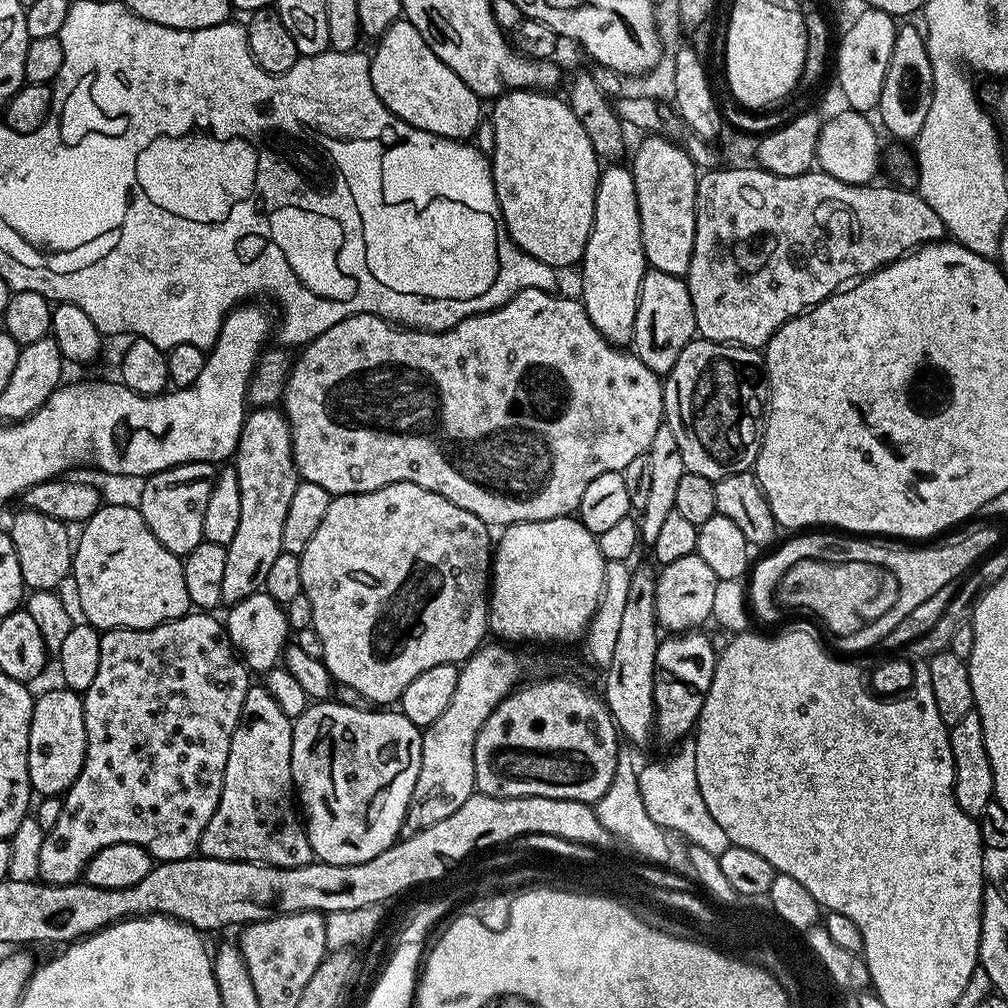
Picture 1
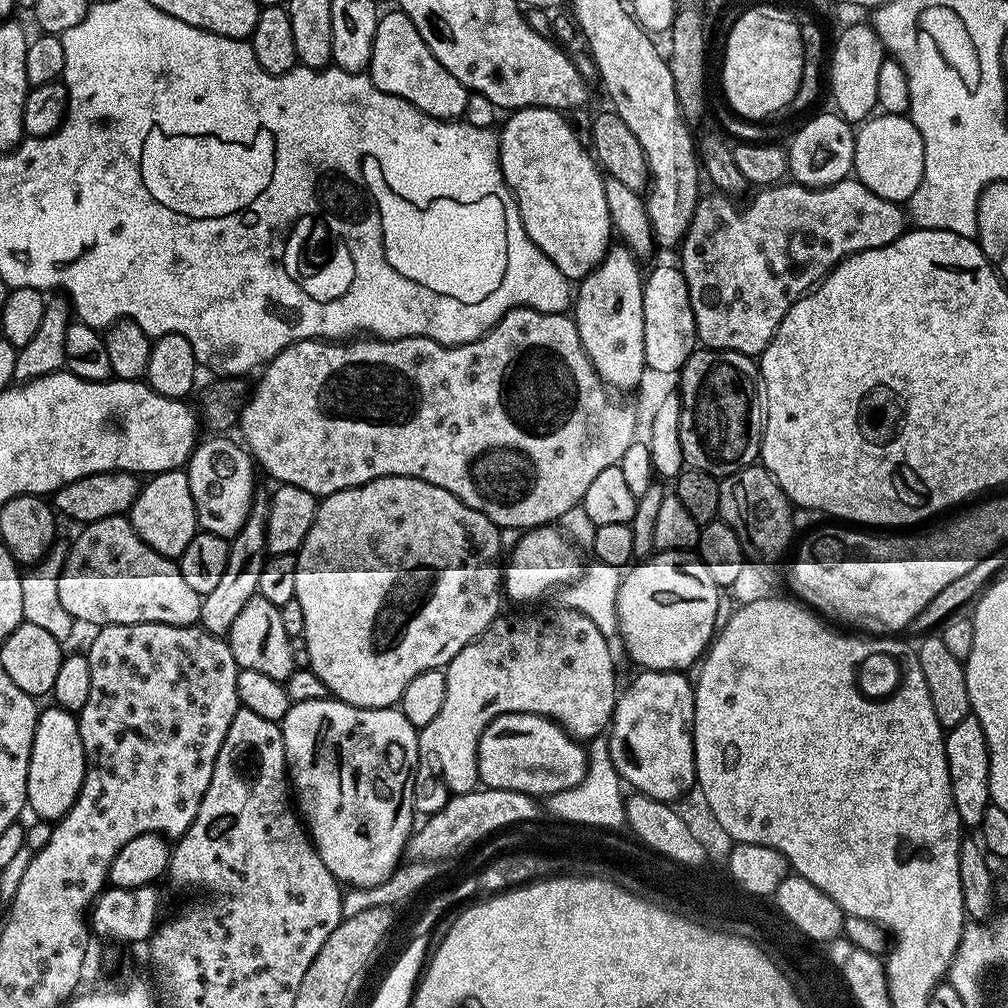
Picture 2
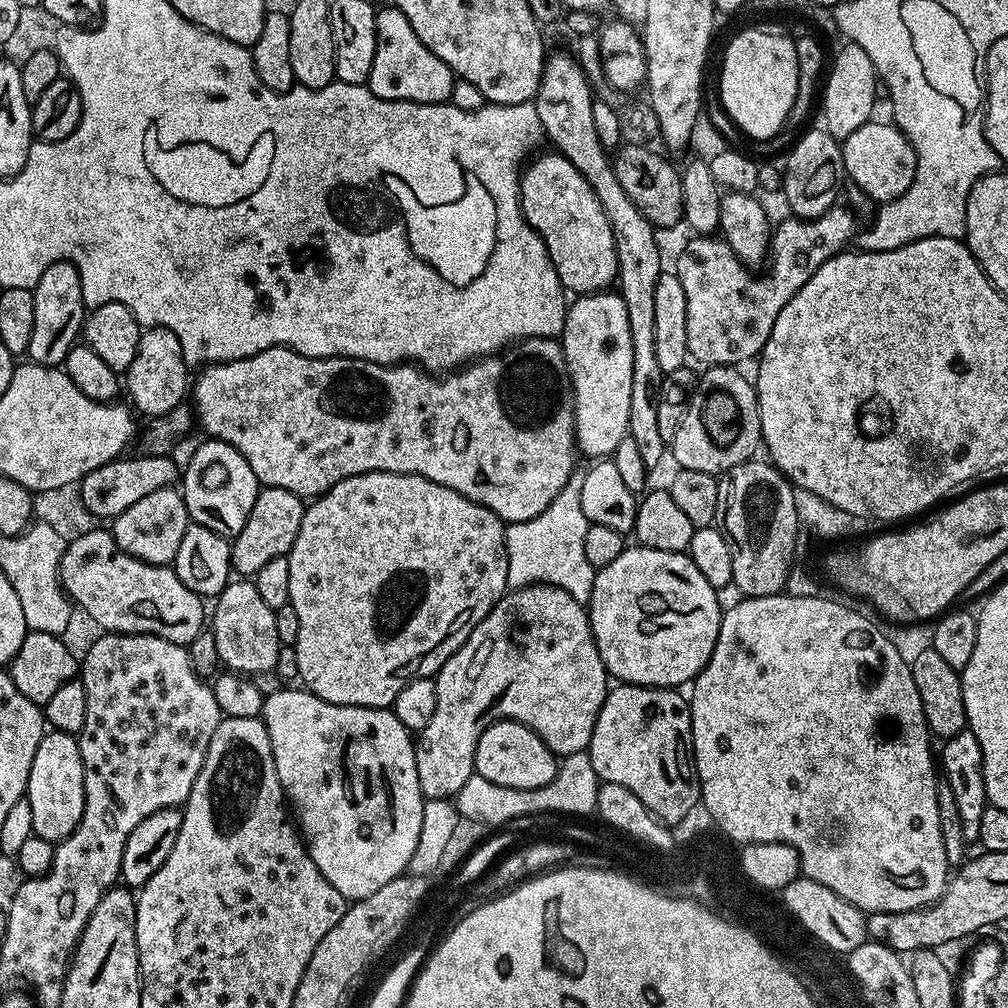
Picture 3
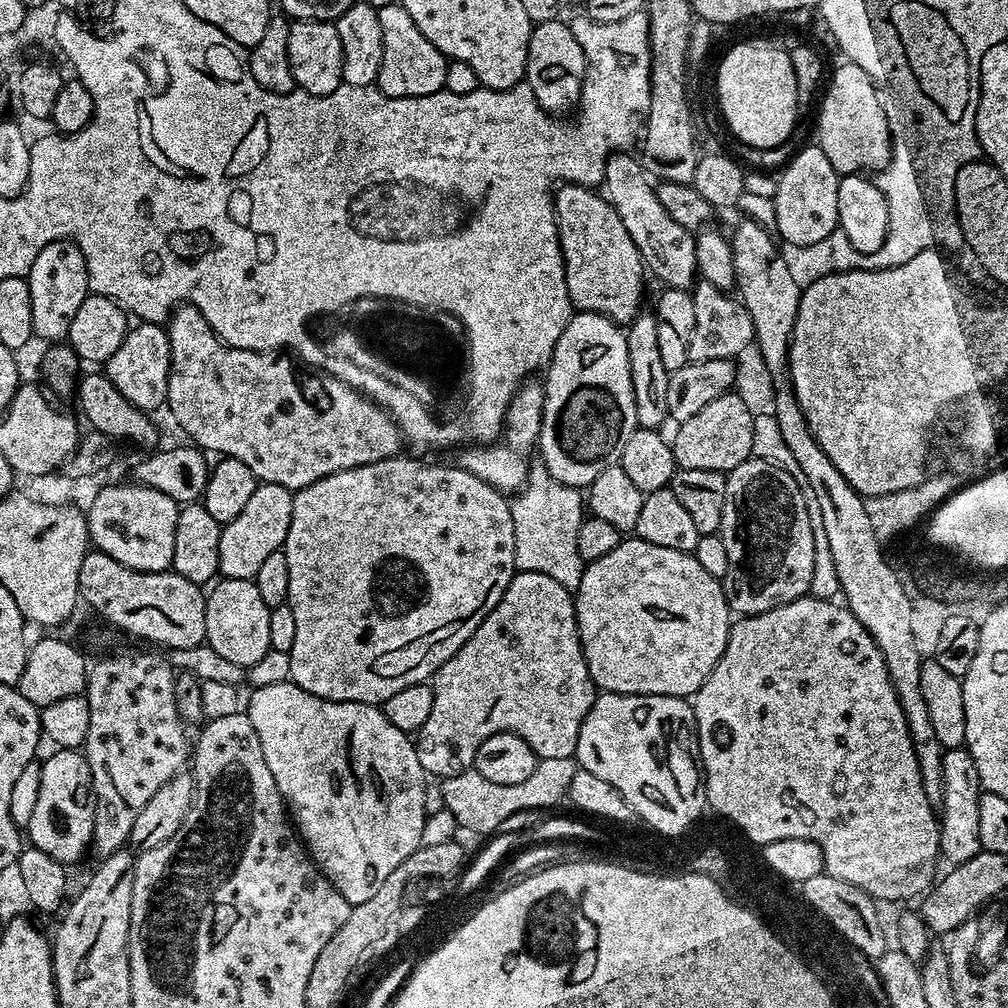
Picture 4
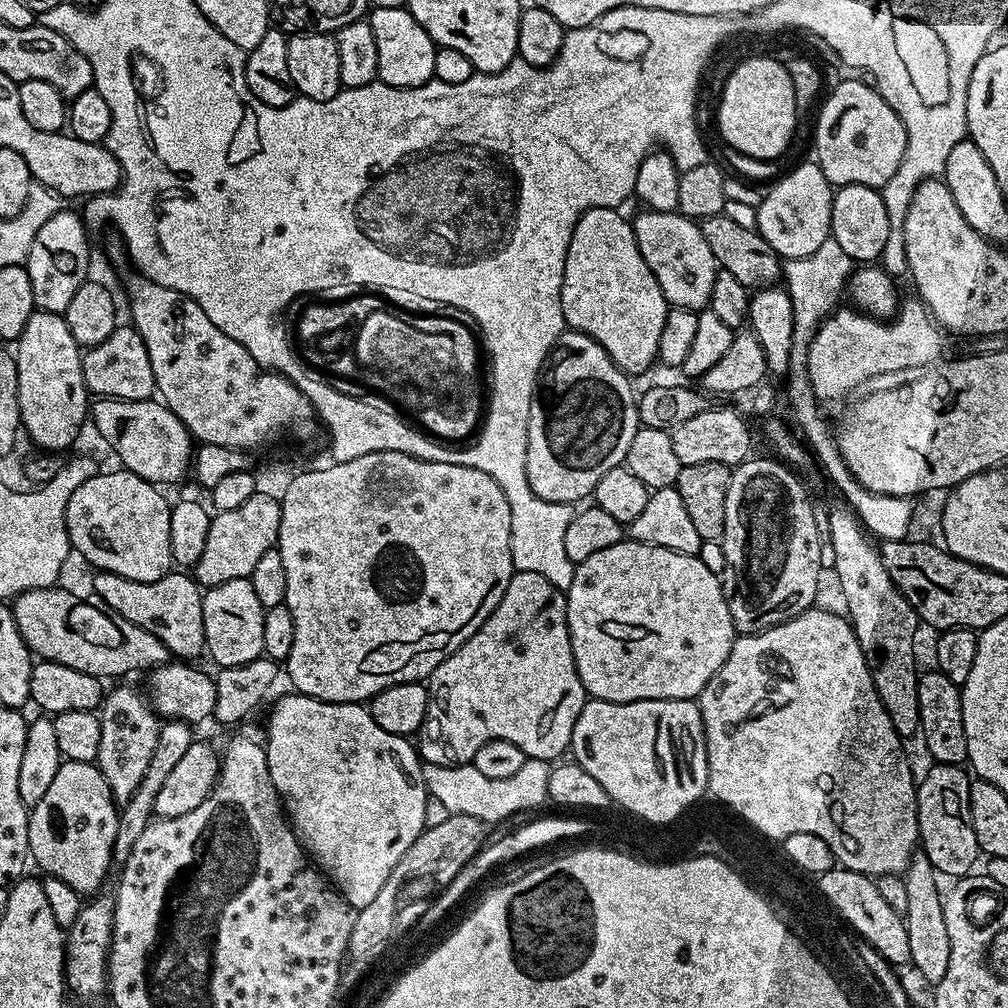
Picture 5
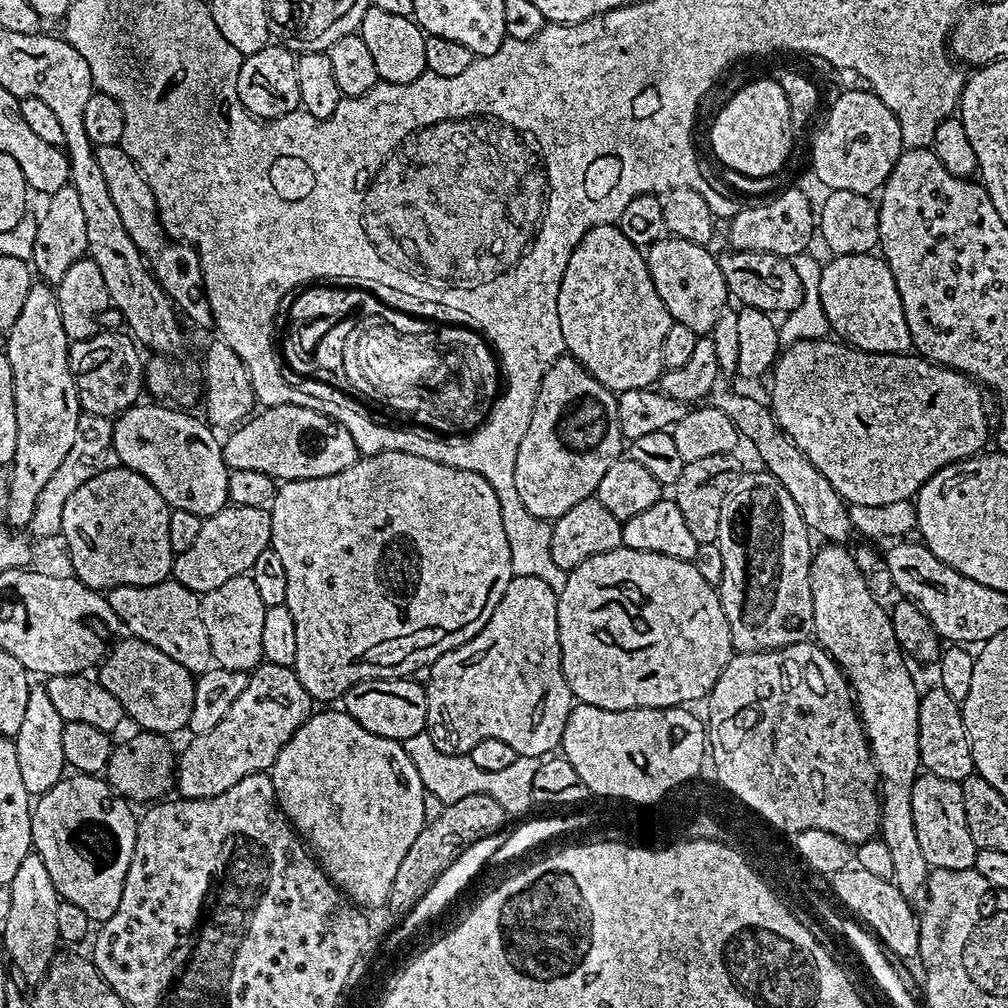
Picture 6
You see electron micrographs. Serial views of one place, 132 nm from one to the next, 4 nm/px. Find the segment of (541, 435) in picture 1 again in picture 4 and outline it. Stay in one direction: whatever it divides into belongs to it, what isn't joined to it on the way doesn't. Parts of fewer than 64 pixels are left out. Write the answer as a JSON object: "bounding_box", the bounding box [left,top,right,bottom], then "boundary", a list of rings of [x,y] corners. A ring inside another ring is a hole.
{"bounding_box":[166,304,544,494],"boundary":[[[193,304],[179,305],[169,315],[166,327],[170,340],[170,362],[172,363],[170,366],[170,378],[168,379],[166,408],[167,411],[172,411],[172,416],[176,419],[177,426],[189,436],[187,439],[205,453],[213,454],[212,452],[217,452],[215,454],[217,457],[246,462],[246,466],[250,466],[250,470],[256,475],[257,481],[265,484],[277,484],[289,490],[305,488],[335,472],[350,470],[358,466],[366,466],[379,460],[389,460],[392,456],[401,455],[402,448],[400,448],[400,444],[402,445],[402,433],[400,425],[392,419],[391,415],[381,405],[376,403],[371,395],[365,394],[353,388],[352,385],[344,383],[337,376],[320,375],[312,370],[299,372],[296,369],[297,361],[291,355],[281,354],[276,350],[255,352],[245,348],[229,348],[216,335],[216,331],[212,329],[210,322],[206,322],[206,318],[202,318],[202,314]],[[525,382],[517,388],[516,393],[512,395],[512,400],[508,404],[508,415],[504,418],[505,429],[502,438],[487,446],[468,446],[458,460],[459,467],[465,468],[470,474],[474,474],[478,478],[482,478],[482,482],[486,482],[490,486],[494,486],[500,492],[505,494],[515,494],[528,483],[530,469],[528,469],[528,460],[524,455],[528,451],[537,447],[540,438],[540,415],[542,414],[542,406],[544,405],[544,386],[543,383]]]}

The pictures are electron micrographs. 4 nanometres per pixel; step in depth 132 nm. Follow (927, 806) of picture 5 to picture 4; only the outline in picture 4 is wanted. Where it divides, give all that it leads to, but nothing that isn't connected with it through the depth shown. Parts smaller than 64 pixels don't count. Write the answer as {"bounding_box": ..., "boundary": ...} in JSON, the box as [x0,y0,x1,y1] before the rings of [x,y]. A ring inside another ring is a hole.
{"bounding_box":[938,747,982,866],"boundary":[[[967,747],[950,748],[942,758],[944,797],[938,809],[940,821],[940,854],[949,865],[955,866],[974,858],[982,851],[978,838],[978,798],[982,791],[978,766],[970,758]]]}

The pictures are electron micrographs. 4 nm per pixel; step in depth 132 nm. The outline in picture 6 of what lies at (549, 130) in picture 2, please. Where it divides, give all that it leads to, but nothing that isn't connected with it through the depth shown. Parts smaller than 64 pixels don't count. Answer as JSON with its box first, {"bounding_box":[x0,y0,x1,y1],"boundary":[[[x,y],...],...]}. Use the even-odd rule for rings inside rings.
{"bounding_box":[558,224,674,394],"boundary":[[[603,224],[594,226],[578,242],[574,254],[570,254],[570,262],[566,262],[566,274],[562,274],[562,286],[558,290],[558,322],[562,326],[562,338],[567,355],[573,356],[595,380],[602,382],[610,391],[617,394],[626,390],[638,390],[639,388],[651,388],[659,381],[665,371],[664,363],[660,361],[660,351],[662,350],[662,338],[666,338],[666,330],[674,323],[672,315],[666,310],[662,298],[658,298],[658,290],[654,290],[654,282],[648,273],[648,261],[645,253],[636,248],[626,234],[620,232],[616,224]]]}

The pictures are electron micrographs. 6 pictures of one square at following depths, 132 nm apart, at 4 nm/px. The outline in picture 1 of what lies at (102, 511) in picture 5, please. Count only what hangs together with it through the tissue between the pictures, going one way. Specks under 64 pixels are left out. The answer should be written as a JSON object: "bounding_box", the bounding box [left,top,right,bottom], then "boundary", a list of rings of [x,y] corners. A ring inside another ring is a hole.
{"bounding_box":[138,462,217,556],"boundary":[[[194,462],[156,472],[143,481],[144,489],[138,501],[142,518],[146,526],[150,526],[154,538],[176,556],[188,556],[204,540],[202,518],[206,518],[206,502],[217,475],[216,464]]]}

